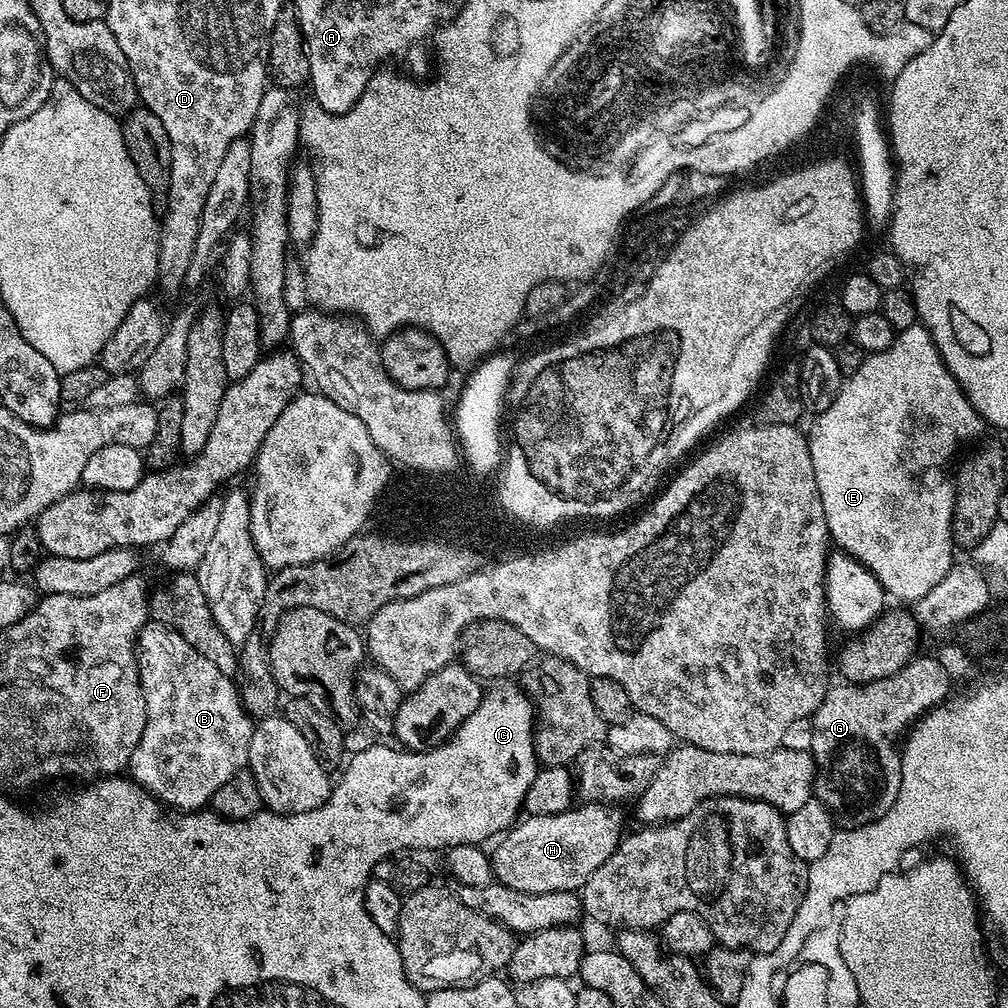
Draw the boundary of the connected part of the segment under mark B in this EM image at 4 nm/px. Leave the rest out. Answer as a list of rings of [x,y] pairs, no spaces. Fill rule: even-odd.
[[[145,624],[136,638],[136,662],[142,694],[146,698],[147,722],[127,771],[136,784],[151,792],[169,809],[181,812],[203,809],[224,782],[247,767],[250,738],[255,728],[253,717],[245,712],[235,681],[222,674],[214,662],[202,658],[202,654],[198,654],[182,634],[165,624]]]

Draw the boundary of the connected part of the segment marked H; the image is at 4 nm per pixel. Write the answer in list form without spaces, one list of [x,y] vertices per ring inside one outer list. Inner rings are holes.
[[[584,802],[579,806],[556,816],[528,816],[503,833],[500,845],[490,852],[495,883],[530,894],[583,889],[590,874],[614,854],[625,829],[619,807],[603,802]]]

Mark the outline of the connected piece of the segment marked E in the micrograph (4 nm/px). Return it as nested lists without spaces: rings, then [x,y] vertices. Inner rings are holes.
[[[913,322],[909,328],[901,327],[896,333],[896,340],[890,347],[881,352],[874,352],[865,355],[862,366],[854,370],[852,376],[847,377],[841,383],[840,391],[836,393],[834,402],[824,412],[815,417],[812,429],[807,429],[808,453],[810,462],[813,463],[814,478],[818,482],[818,494],[822,498],[822,510],[826,510],[826,522],[828,523],[828,535],[831,543],[841,552],[847,552],[849,556],[874,574],[878,582],[883,586],[885,593],[892,596],[896,602],[909,600],[915,602],[922,599],[946,574],[952,569],[954,557],[952,548],[954,541],[952,538],[952,515],[956,505],[956,485],[950,472],[943,468],[943,464],[963,446],[967,440],[972,440],[980,431],[986,428],[985,422],[974,410],[974,406],[966,398],[966,394],[960,388],[959,382],[950,374],[950,370],[944,365],[944,359],[940,357],[940,352],[936,344],[930,338],[930,334],[924,329],[923,324]]]

